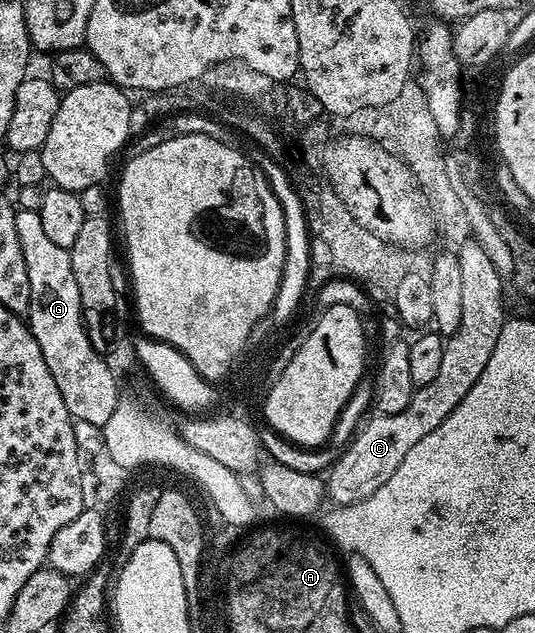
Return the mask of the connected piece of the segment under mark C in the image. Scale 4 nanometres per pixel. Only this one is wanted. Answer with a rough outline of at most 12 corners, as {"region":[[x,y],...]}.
{"region":[[458,244],[461,325],[401,413],[372,414],[325,475],[332,504],[393,477],[477,385],[505,322],[505,279]]}

